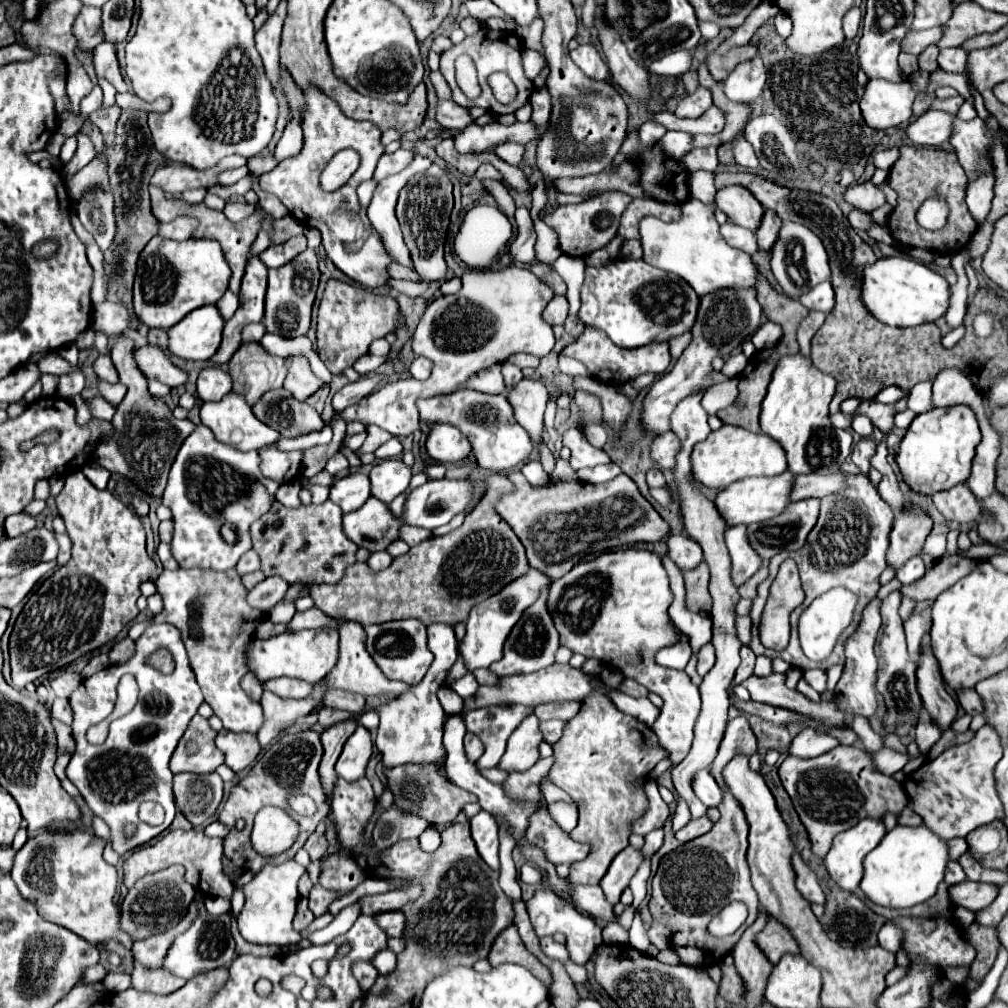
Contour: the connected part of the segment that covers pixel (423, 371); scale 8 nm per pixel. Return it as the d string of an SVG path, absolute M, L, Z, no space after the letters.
M417 357L411 365L409 365L409 373L415 379L427 379L431 375L431 361L427 357Z

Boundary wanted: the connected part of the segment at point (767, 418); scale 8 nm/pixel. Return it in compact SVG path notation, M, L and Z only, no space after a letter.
M787 355L777 363L767 395L761 405L761 431L775 439L787 457L787 469L795 475L803 473L837 473L851 453L851 433L835 429L829 421L829 403L835 393L835 379L819 371L801 355Z

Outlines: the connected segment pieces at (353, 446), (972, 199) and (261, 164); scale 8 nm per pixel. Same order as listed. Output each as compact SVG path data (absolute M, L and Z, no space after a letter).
M357 433L357 435L345 435L343 437L343 441L341 441L341 445L343 447L349 447L351 451L357 451L361 445L363 445L363 441L365 441L365 433Z
M979 171L979 175L967 185L967 207L973 217L983 225L989 209L991 209L991 199L993 199L993 173Z
M255 157L255 159L249 159L249 161L247 161L249 171L251 171L253 175L257 175L257 177L263 175L263 173L267 173L267 171L271 171L275 165L277 165L275 157Z

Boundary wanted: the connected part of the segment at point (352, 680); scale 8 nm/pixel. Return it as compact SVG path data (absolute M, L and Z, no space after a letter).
M339 621L339 661L333 667L333 671L325 677L329 689L341 687L353 693L361 693L363 697L367 695L379 695L379 693L405 693L409 691L409 685L399 683L399 681L391 681L387 679L375 665L375 661L369 657L367 649L365 649L365 633L363 633L363 625L357 621Z

